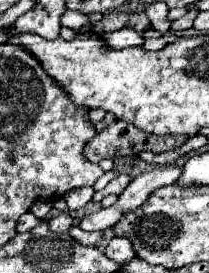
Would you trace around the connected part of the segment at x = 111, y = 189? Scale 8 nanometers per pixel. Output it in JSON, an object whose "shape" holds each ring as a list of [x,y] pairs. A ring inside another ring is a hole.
{"shape":[[[120,174],[111,180],[108,185],[100,191],[95,191],[92,202],[100,202],[109,194],[120,195],[122,191],[128,186],[132,178],[126,174]]]}

